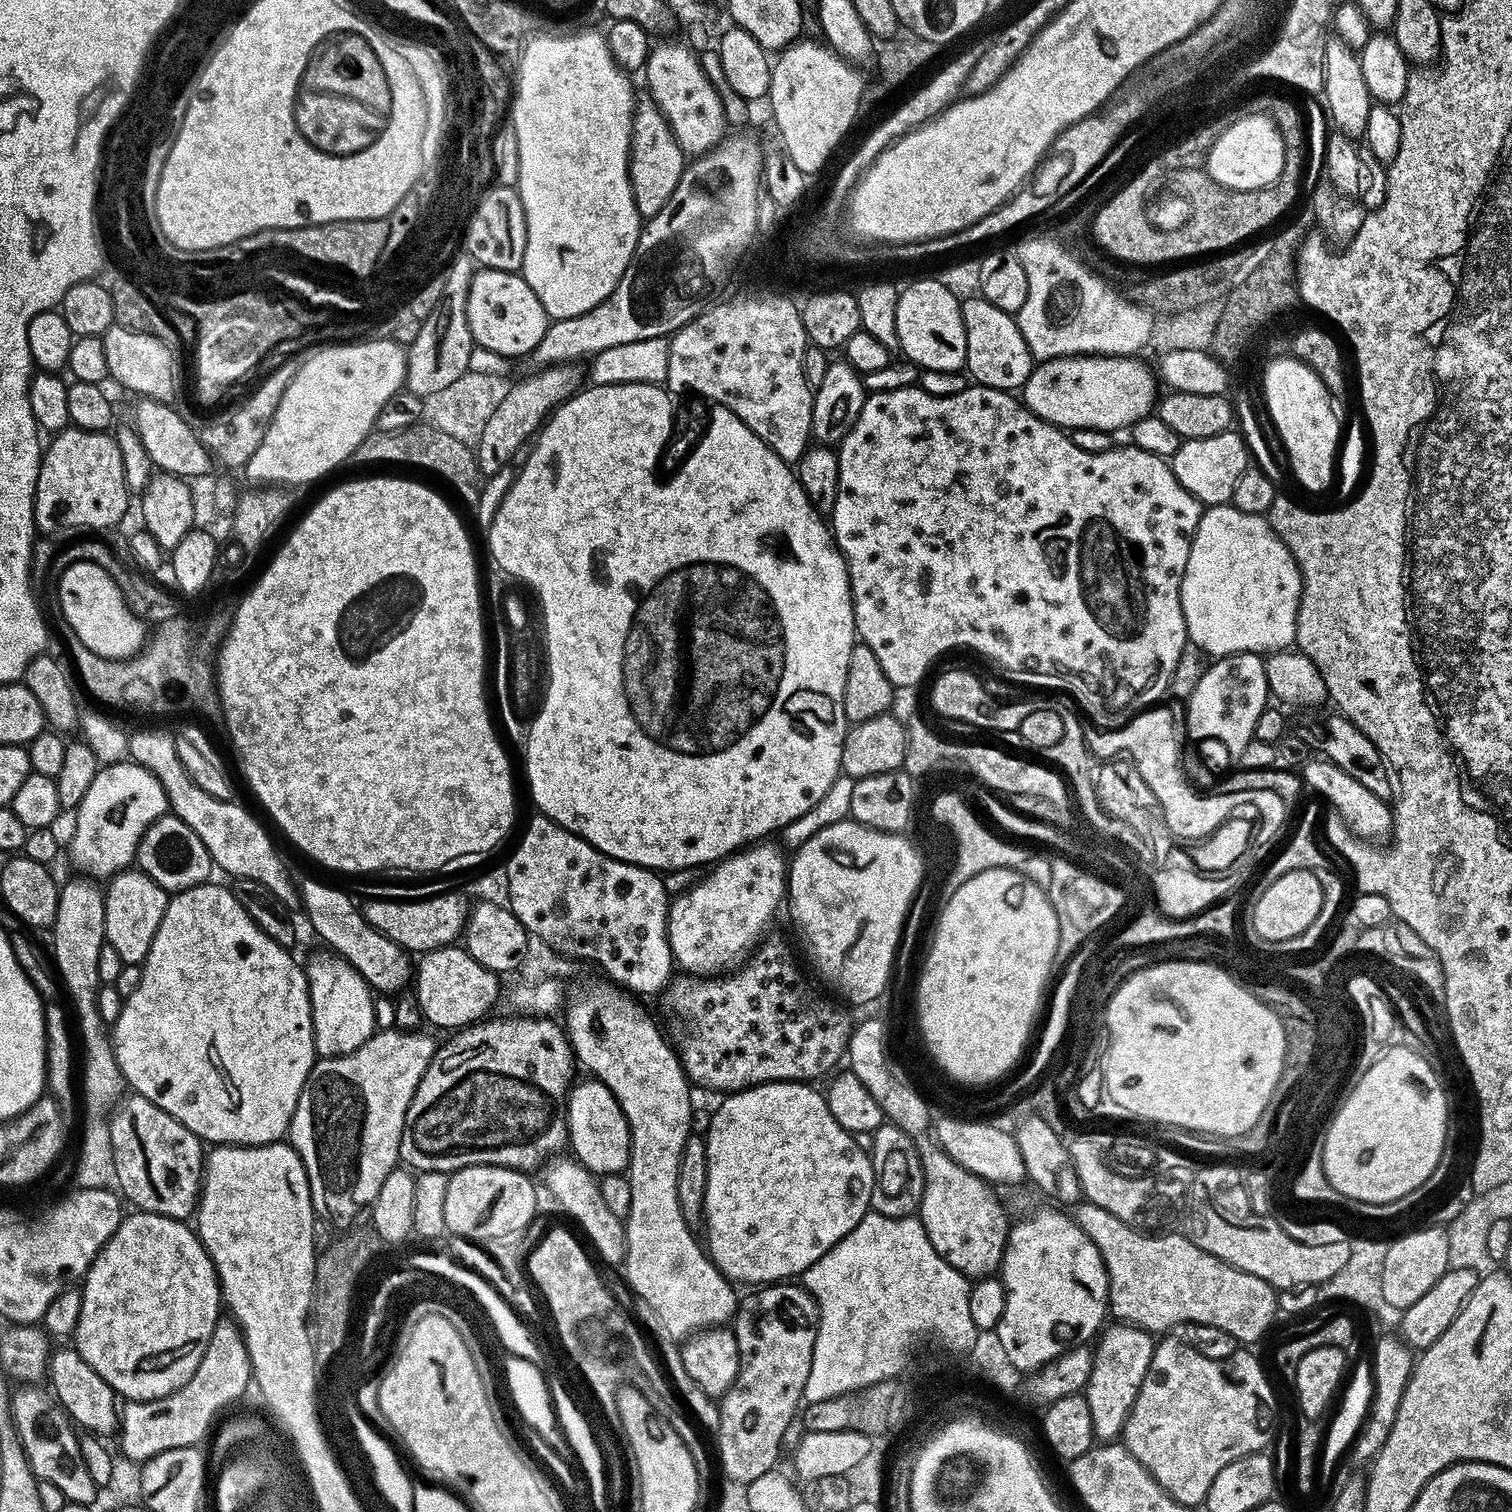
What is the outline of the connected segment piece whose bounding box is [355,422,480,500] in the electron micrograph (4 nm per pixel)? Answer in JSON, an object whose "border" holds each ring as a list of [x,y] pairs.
{"border":[[[423,422],[415,423],[398,433],[379,430],[369,433],[356,447],[355,455],[362,462],[406,462],[432,470],[452,482],[466,500],[475,496],[478,480],[480,481],[479,461],[475,451],[465,441]]]}

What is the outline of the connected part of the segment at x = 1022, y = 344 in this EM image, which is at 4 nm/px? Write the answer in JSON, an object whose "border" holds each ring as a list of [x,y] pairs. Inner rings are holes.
{"border":[[[979,294],[973,296],[973,300],[965,299],[962,304],[968,343],[967,371],[972,371],[977,385],[986,388],[1000,388],[1003,392],[1023,389],[1034,367],[1034,353],[1026,338],[1022,338],[1022,330],[1018,330],[1015,315],[1002,311]]]}

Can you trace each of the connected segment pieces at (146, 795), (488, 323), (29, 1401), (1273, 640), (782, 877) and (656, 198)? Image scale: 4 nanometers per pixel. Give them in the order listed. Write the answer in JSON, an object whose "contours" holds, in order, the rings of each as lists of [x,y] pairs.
{"contours":[[[[135,762],[105,763],[90,784],[90,790],[86,790],[81,798],[80,807],[75,809],[76,829],[72,832],[72,841],[69,844],[67,841],[66,852],[72,855],[73,862],[84,871],[81,873],[92,878],[111,878],[125,871],[131,865],[128,864],[131,860],[133,863],[137,859],[144,831],[168,811],[168,795],[153,772]]],[[[485,267],[475,271],[470,281],[466,318],[477,347],[509,358],[529,355],[550,323],[548,312],[521,273]]],[[[20,1386],[17,1388],[20,1389],[11,1393],[10,1423],[15,1431],[17,1440],[24,1447],[24,1455],[28,1457],[28,1464],[31,1466],[37,1481],[45,1480],[54,1486],[58,1486],[58,1490],[62,1490],[65,1501],[90,1505],[94,1502],[97,1486],[94,1479],[90,1476],[87,1466],[84,1465],[83,1457],[77,1452],[78,1436],[68,1429],[70,1420],[64,1408],[47,1391],[45,1391],[46,1393],[39,1392],[36,1389],[39,1387]]],[[[1231,503],[1201,511],[1190,558],[1180,583],[1188,638],[1212,658],[1235,652],[1267,654],[1288,650],[1296,639],[1300,567],[1264,516],[1239,512]]],[[[756,842],[741,847],[730,856],[716,862],[693,888],[681,896],[673,895],[668,906],[668,946],[672,959],[685,973],[700,978],[712,978],[717,974],[732,974],[744,967],[750,953],[761,943],[764,927],[772,920],[776,907],[781,907],[788,886],[789,857],[772,842]]],[[[645,102],[639,105],[632,121],[632,150],[630,153],[630,175],[632,178],[632,193],[636,196],[636,209],[641,217],[651,218],[666,206],[666,202],[672,199],[676,193],[677,186],[680,185],[680,179],[684,177],[686,171],[686,153],[678,146],[670,126],[666,122],[664,115],[657,110],[655,104]]]]}

